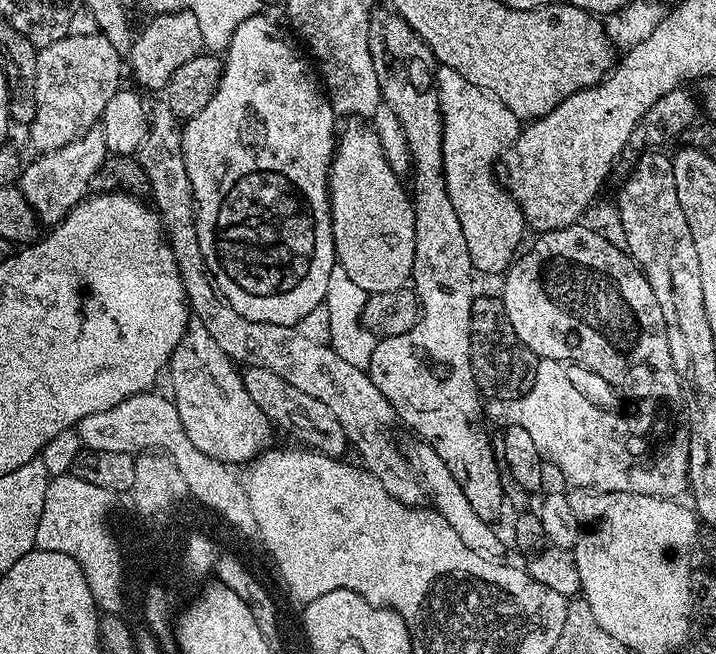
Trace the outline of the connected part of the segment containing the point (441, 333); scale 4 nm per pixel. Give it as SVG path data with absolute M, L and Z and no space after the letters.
M381 6L377 12L375 9L371 13L368 41L370 58L374 58L374 74L378 74L380 95L383 103L392 107L392 112L404 131L404 140L408 143L409 154L412 155L412 168L416 171L412 176L412 188L410 184L416 235L410 280L420 301L420 316L406 333L377 339L366 371L374 386L382 390L402 424L413 428L421 436L419 439L432 447L449 467L454 478L461 484L474 514L478 514L478 518L483 520L496 522L504 508L505 481L502 479L497 449L496 452L492 449L492 440L484 429L484 412L480 409L482 393L476 386L470 366L470 306L474 295L474 269L470 250L466 246L466 234L462 234L462 222L458 222L458 214L454 214L454 206L450 202L450 194L444 181L444 123L440 117L440 99L436 93L438 65L431 50L424 45L422 38L418 38L415 30L398 13L387 7Z

